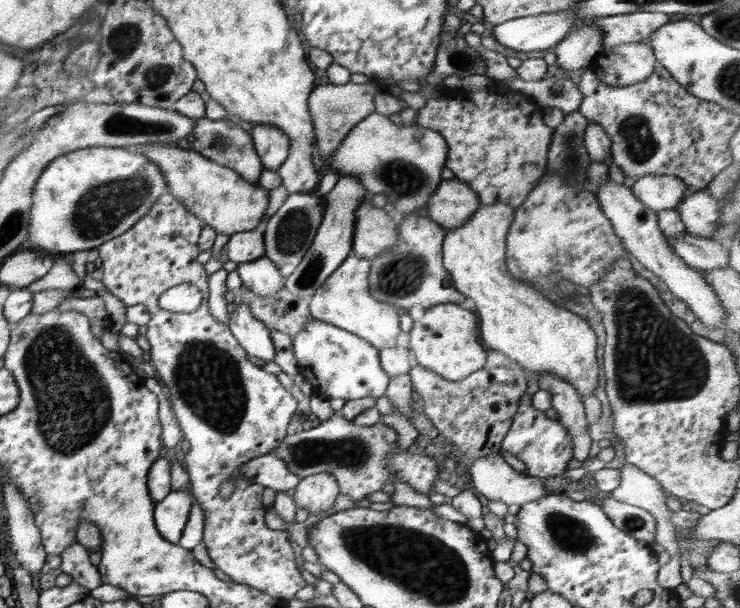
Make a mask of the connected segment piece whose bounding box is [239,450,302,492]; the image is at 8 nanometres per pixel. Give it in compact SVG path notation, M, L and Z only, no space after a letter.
M275 450L250 460L250 462L240 466L240 469L242 472L239 474L242 474L247 482L274 489L277 492L296 489L302 480L300 476L295 476L288 470L286 462L278 457Z

